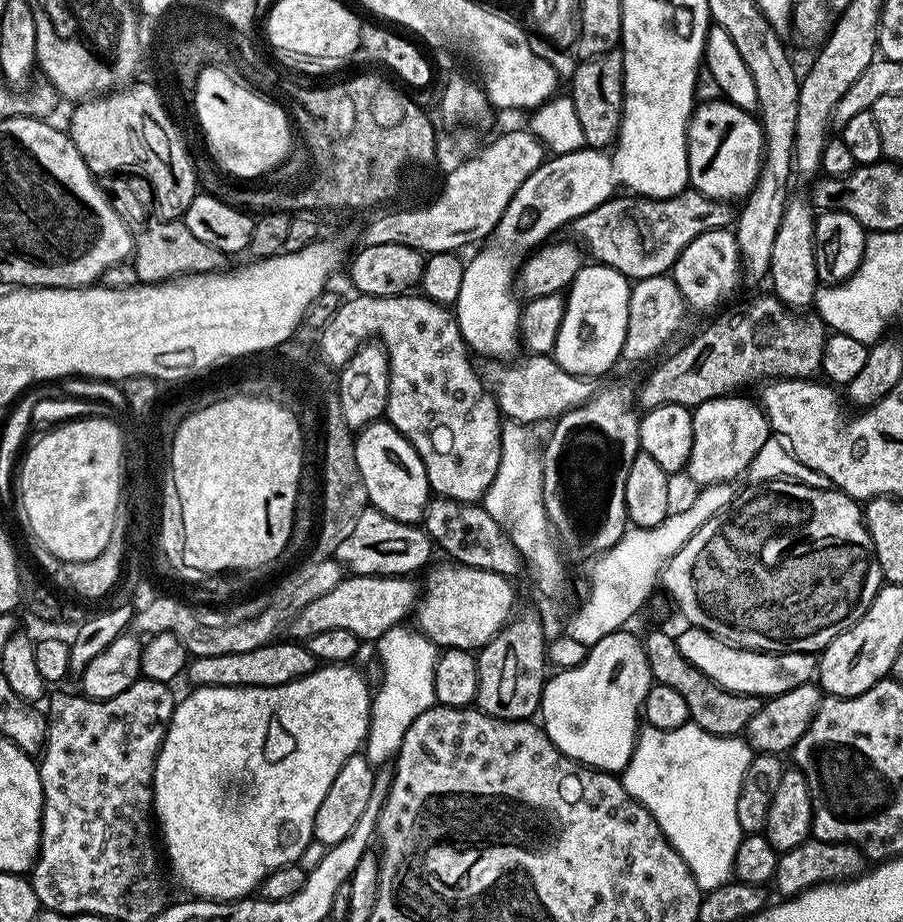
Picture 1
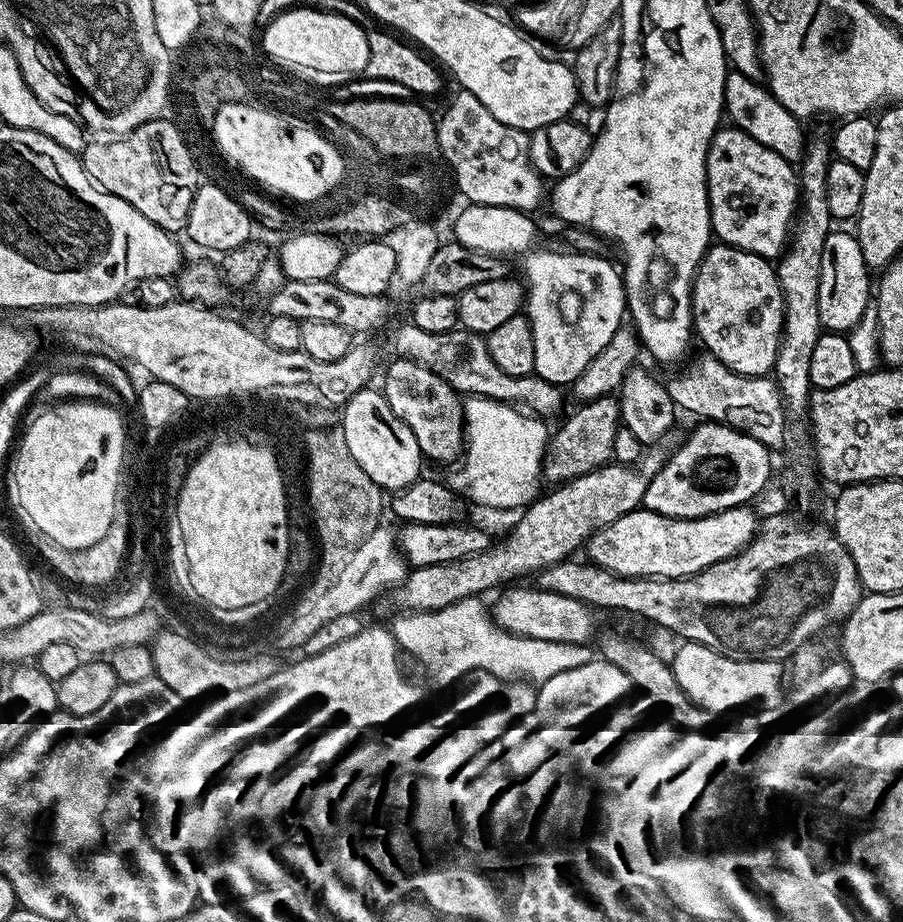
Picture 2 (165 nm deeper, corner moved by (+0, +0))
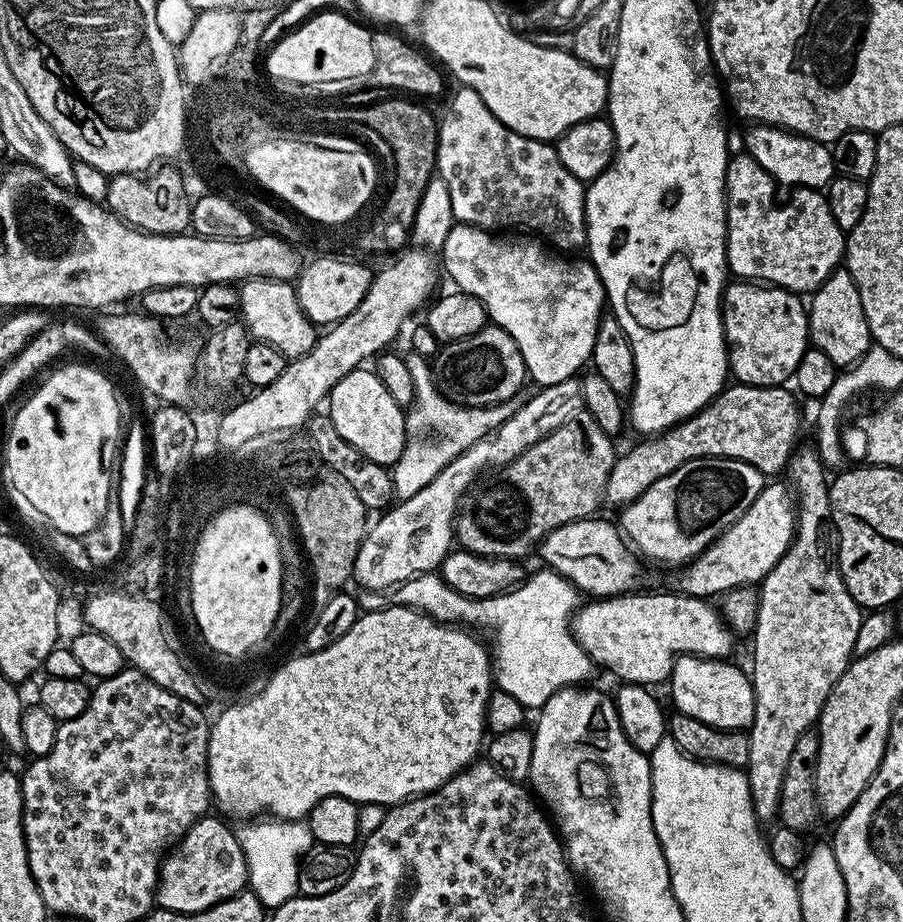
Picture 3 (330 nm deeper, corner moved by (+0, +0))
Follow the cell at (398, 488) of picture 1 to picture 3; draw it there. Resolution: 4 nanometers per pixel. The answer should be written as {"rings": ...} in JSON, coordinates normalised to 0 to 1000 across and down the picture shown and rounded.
{"rings":[[[403,397],[395,399],[368,420],[361,435],[361,448],[369,456],[374,471],[388,484],[394,485],[401,493],[416,503],[434,505],[445,492],[450,480],[450,447],[444,438],[432,432],[420,407],[415,402],[406,403],[405,400]]]}

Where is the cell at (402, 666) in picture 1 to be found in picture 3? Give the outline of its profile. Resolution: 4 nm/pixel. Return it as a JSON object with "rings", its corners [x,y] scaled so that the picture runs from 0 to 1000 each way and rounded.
{"rings":[[[482,618],[430,639],[429,654],[445,659],[463,659],[488,677],[522,679],[524,682],[533,681],[527,682],[533,687],[540,685],[548,745],[574,757],[581,770],[597,770],[615,751],[646,743],[650,739],[647,736],[658,728],[649,705],[645,705],[633,689],[633,669],[640,663],[639,638],[618,621],[601,619],[590,625],[588,621],[564,642],[526,651],[516,649],[516,644],[507,644],[507,640],[498,640],[486,619]]]}

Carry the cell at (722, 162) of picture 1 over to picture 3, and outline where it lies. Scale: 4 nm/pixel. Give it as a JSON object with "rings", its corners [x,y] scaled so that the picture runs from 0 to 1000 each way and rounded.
{"rings":[[[827,167],[812,168],[806,176],[802,194],[802,220],[806,232],[804,275],[806,293],[812,300],[824,306],[845,306],[852,310],[869,312],[873,317],[898,319],[915,306],[920,295],[931,290],[937,272],[937,253],[924,241],[919,232],[916,211],[903,204],[876,205],[865,221],[859,221],[862,201],[855,191]]]}

